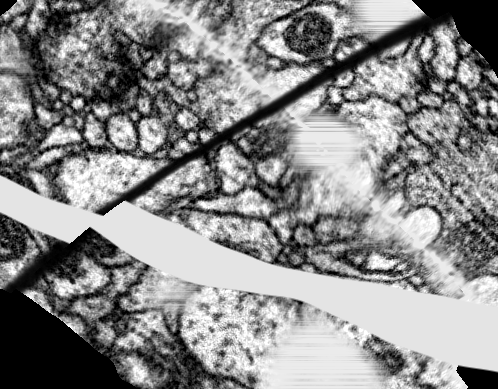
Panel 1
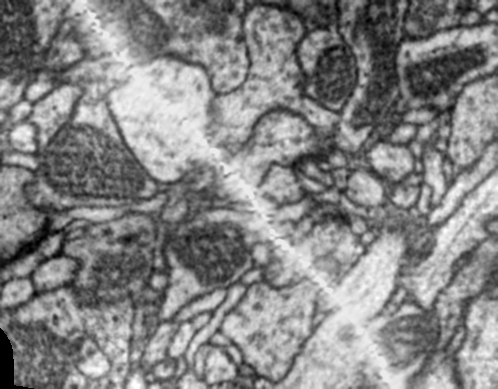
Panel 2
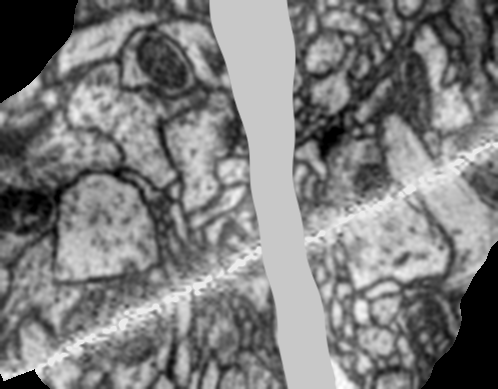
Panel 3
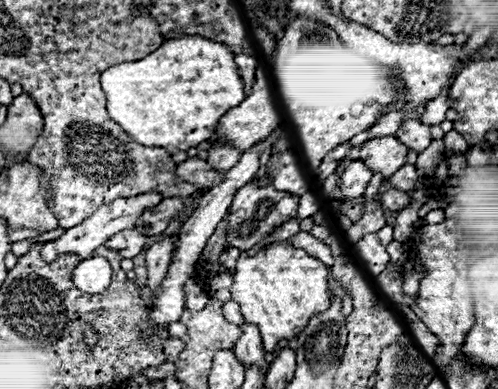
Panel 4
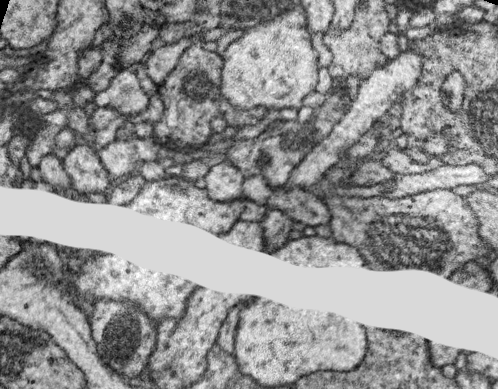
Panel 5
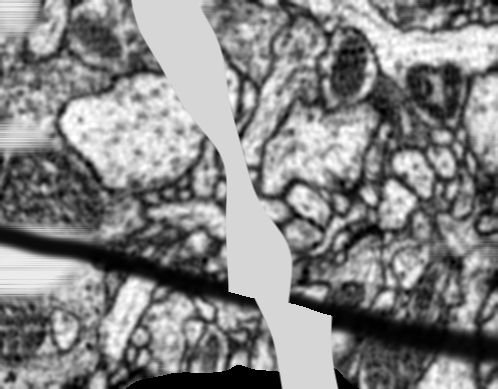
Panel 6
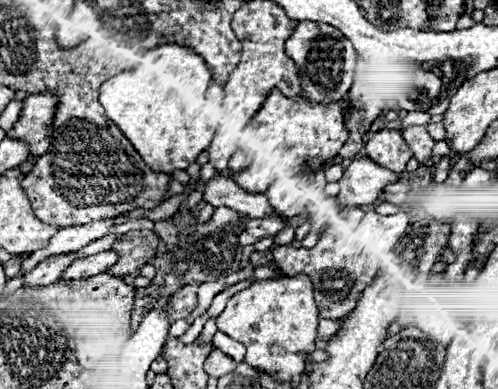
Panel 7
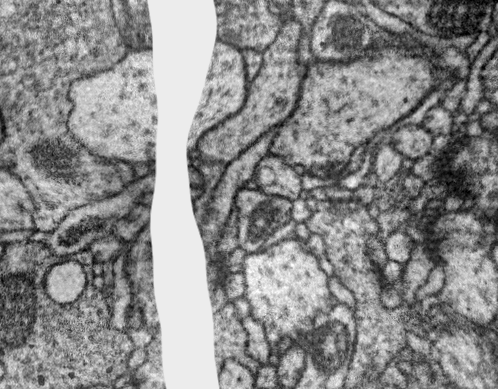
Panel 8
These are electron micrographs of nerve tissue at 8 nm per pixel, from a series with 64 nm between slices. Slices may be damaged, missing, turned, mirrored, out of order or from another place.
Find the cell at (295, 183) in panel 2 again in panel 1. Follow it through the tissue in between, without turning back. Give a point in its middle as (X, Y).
(234, 168)

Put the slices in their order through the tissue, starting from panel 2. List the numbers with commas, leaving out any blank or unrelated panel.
2, 3, 7, 6, 5, 4, 8, 1

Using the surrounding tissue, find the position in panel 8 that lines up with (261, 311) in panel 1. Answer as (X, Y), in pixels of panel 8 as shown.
(147, 135)

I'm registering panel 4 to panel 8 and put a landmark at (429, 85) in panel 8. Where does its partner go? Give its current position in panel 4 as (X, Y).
(401, 94)

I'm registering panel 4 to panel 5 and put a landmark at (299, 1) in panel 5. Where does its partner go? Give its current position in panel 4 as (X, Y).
(271, 361)

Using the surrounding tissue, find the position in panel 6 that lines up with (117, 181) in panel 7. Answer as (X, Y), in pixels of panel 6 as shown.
(71, 216)

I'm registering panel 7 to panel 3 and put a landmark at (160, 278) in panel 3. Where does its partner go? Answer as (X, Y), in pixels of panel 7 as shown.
(155, 186)

